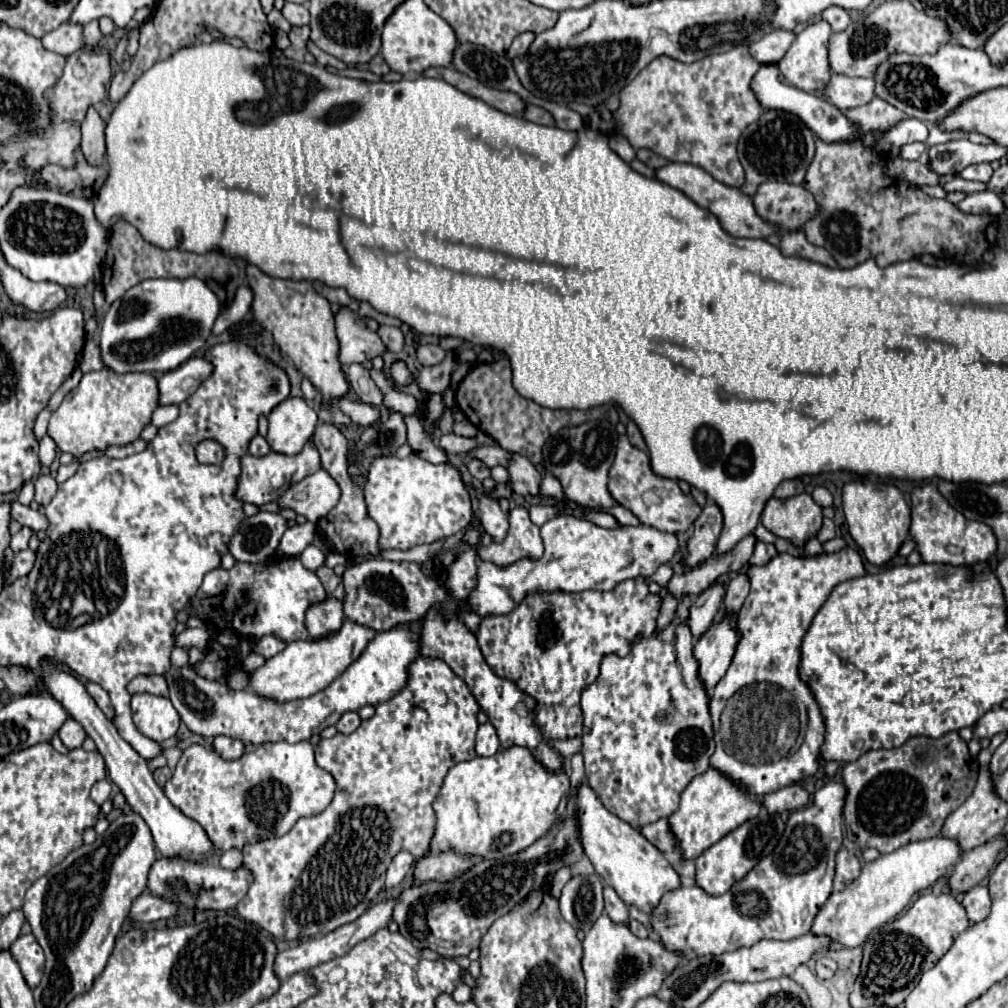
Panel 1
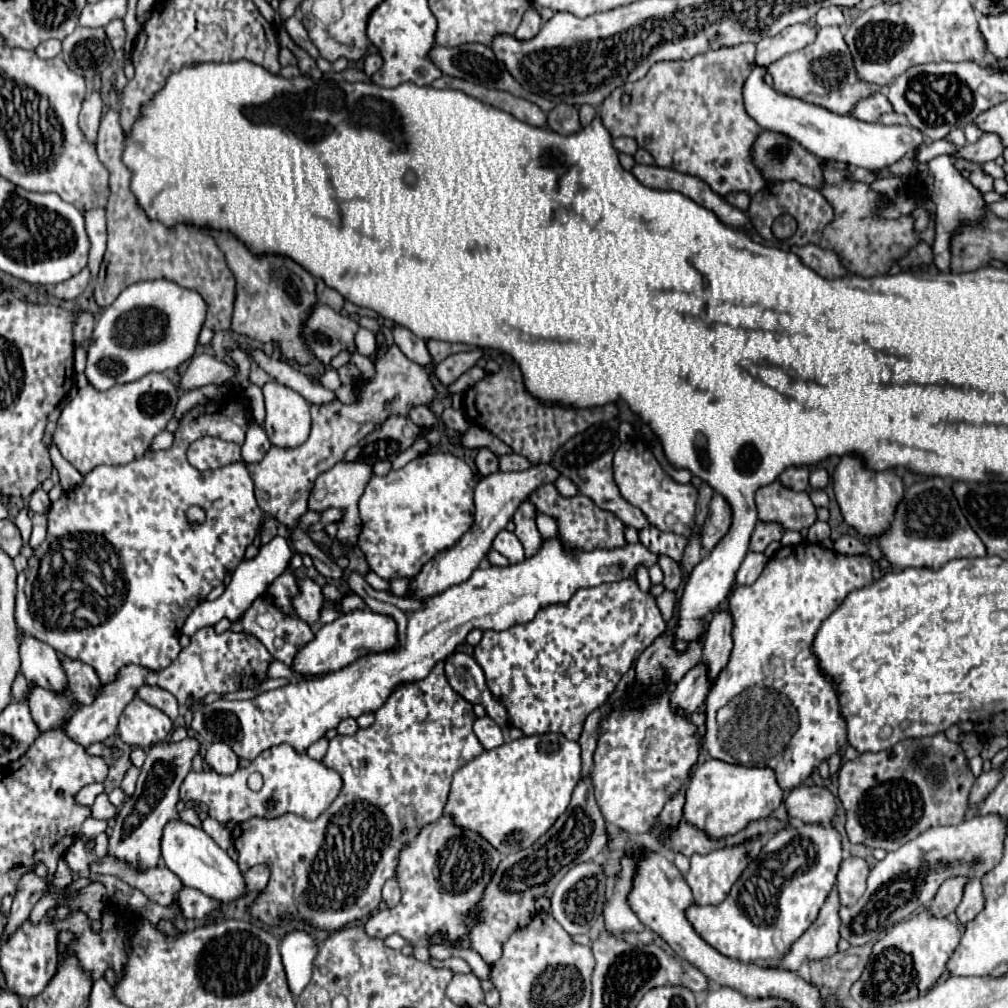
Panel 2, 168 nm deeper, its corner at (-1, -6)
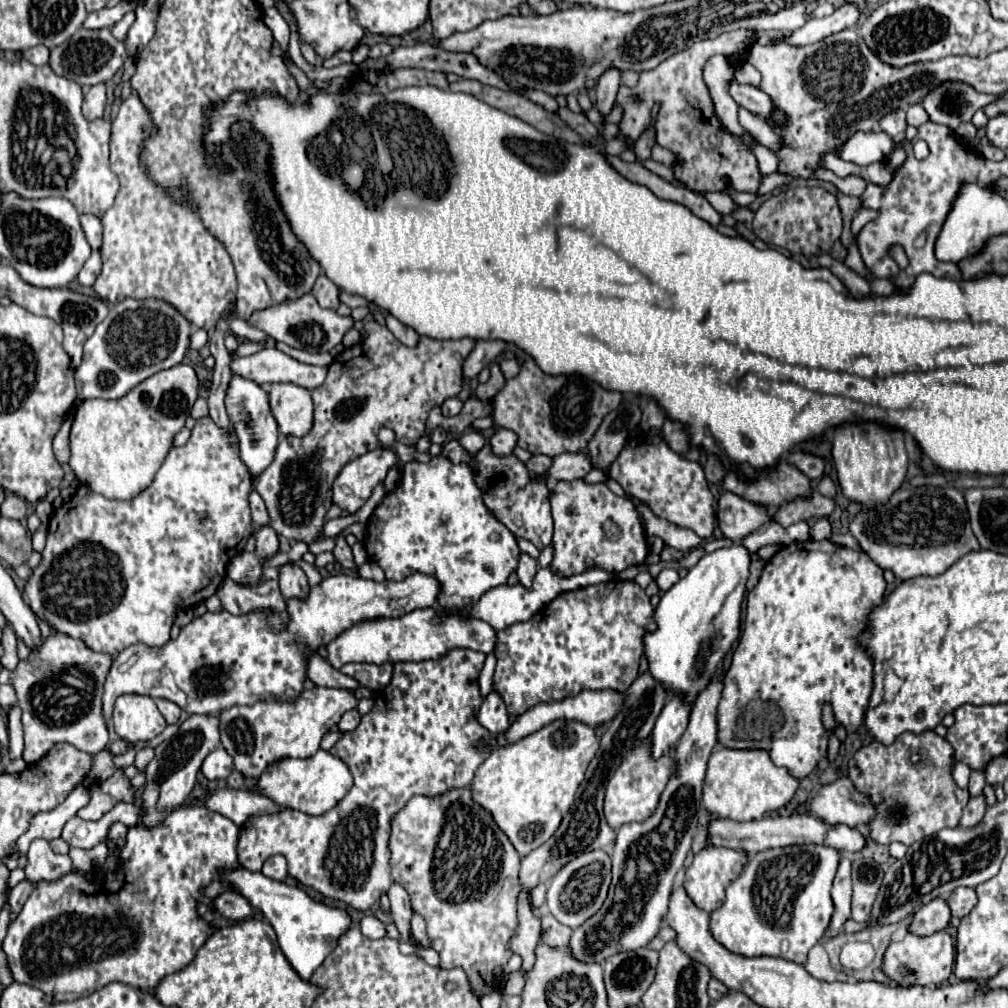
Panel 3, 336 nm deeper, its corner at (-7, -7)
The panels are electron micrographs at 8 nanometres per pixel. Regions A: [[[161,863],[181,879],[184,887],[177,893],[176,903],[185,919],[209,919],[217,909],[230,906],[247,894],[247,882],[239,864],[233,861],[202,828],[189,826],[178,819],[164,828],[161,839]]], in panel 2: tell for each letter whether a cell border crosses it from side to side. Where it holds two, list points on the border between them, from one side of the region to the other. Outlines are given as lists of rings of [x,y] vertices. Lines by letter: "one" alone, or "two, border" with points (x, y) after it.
A: two, border (184, 886), (196, 888), (208, 896), (219, 900), (224, 905)

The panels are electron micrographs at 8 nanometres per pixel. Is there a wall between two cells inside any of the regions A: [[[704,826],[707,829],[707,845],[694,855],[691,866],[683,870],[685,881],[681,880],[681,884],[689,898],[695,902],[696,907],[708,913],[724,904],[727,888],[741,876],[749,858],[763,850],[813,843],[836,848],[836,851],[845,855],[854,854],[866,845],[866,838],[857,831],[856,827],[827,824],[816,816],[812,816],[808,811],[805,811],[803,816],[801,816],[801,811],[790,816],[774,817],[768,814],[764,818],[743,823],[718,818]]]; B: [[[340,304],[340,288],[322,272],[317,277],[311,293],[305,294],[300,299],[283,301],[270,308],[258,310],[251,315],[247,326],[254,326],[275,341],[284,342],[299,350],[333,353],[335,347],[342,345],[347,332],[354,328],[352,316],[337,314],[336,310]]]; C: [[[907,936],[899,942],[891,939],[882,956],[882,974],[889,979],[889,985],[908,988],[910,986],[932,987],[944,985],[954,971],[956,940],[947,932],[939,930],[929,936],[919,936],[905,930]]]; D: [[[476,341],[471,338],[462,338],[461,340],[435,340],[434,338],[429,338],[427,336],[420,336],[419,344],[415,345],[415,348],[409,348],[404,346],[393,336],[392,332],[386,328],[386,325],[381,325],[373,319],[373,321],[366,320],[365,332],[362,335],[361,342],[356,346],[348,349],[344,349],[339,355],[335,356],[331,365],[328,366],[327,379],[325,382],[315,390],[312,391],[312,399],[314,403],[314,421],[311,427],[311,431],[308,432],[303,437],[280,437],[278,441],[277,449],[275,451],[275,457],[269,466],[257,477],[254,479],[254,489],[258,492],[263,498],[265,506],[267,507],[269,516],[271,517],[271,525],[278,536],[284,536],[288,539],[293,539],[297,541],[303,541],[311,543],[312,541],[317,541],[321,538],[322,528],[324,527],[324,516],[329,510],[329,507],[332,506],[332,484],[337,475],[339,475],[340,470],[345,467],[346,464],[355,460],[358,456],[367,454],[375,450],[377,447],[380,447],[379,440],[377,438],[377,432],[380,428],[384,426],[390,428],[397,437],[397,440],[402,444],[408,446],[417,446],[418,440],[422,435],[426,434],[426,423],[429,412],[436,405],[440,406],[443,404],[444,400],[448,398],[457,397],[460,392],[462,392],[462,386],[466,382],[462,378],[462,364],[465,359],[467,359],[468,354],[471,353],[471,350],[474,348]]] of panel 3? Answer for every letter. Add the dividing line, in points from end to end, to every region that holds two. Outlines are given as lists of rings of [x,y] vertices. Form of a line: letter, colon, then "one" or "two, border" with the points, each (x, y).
A: two, border (706, 847), (730, 847), (744, 852), (749, 857)
B: two, border (310, 293), (322, 307), (335, 311)
C: one
D: one

